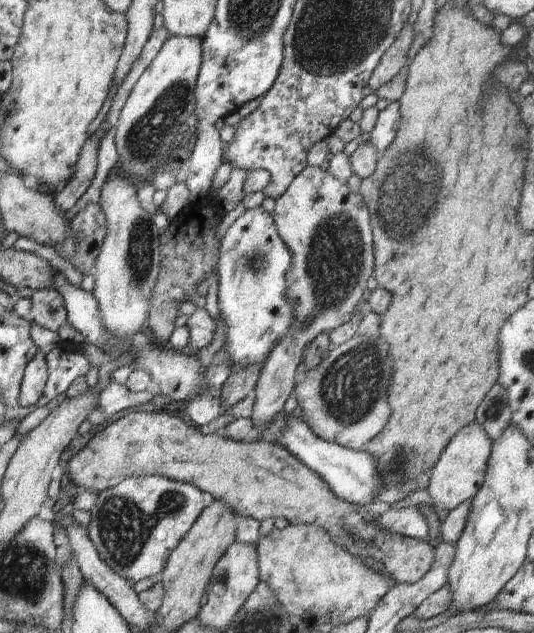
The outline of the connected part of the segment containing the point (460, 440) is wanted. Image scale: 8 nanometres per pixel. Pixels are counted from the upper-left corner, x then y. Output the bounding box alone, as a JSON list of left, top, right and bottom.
[429,420,491,510]

